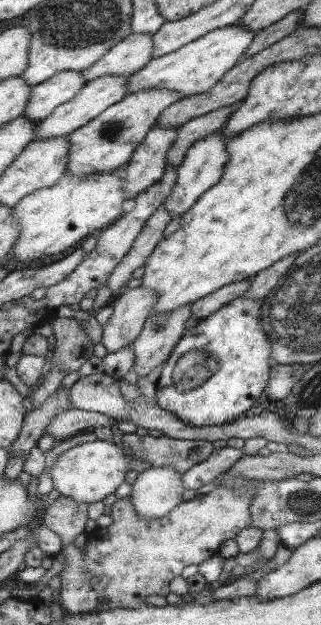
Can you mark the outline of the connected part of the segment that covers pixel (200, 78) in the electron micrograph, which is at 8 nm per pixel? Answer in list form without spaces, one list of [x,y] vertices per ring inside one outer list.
[[[233,24],[225,28],[211,30],[205,36],[165,54],[165,56],[152,58],[146,67],[131,75],[130,84],[128,84],[129,94],[151,90],[151,88],[169,88],[173,92],[182,93],[185,98],[203,94],[213,88],[223,78],[223,75],[227,74],[227,71],[238,66],[243,54],[250,50],[256,33],[251,32],[245,26]]]

